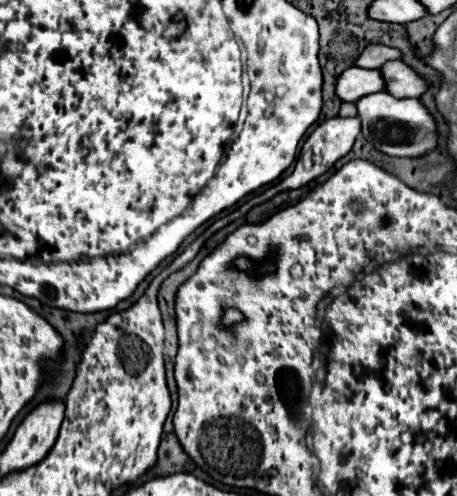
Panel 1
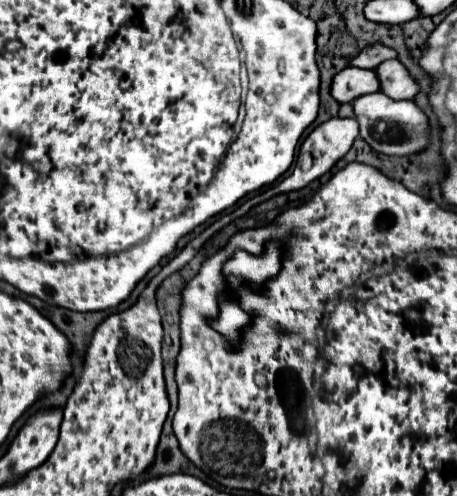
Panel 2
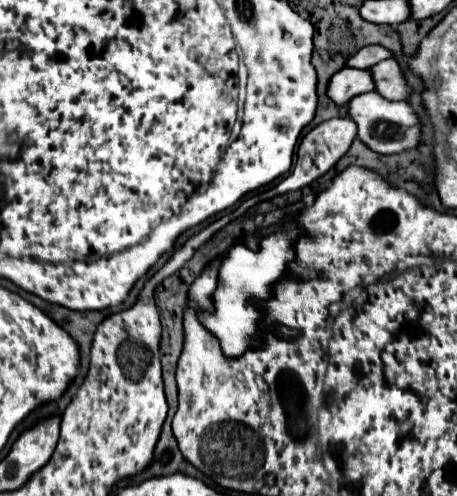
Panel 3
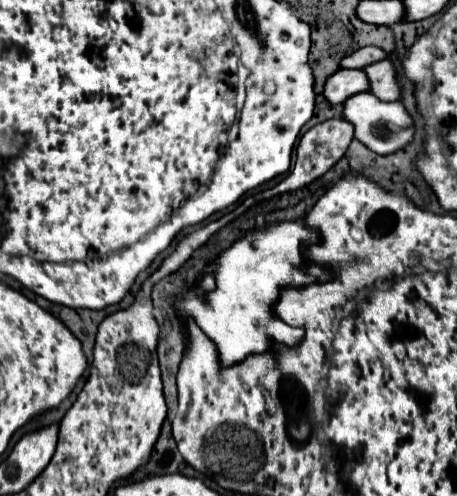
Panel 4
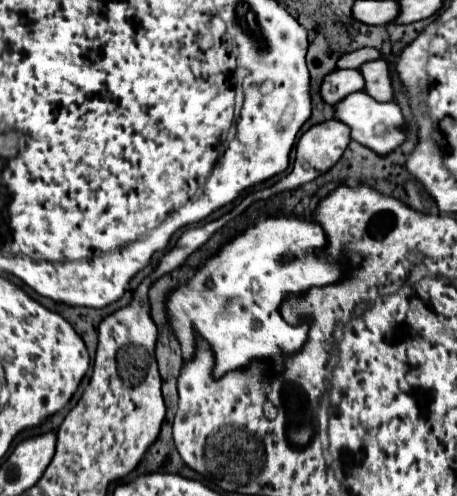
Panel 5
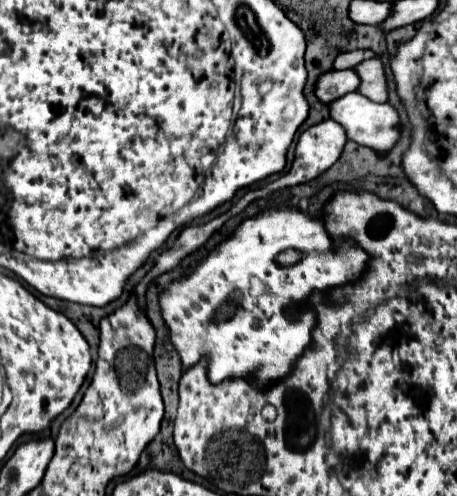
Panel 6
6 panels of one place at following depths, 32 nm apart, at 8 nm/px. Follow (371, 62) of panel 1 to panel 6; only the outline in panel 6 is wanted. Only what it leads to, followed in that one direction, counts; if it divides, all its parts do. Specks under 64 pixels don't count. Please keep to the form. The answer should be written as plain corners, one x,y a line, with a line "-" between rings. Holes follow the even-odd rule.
352,50
352,52
342,52
334,58
334,68
336,70
346,70
346,68
354,68
356,64
360,64
362,60
374,58
372,50

